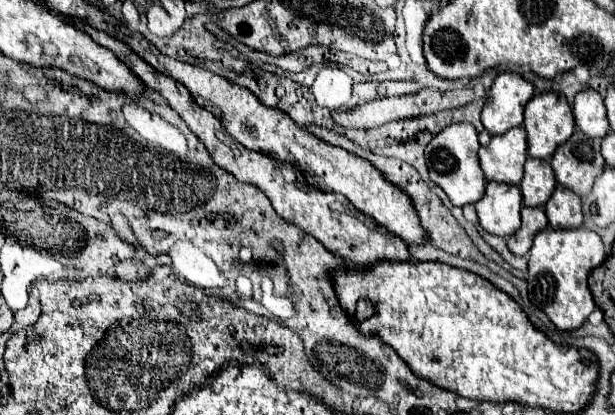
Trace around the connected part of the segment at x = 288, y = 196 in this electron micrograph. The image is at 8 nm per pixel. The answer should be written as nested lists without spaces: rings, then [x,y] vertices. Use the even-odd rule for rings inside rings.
[[[75,21],[75,27],[83,29],[95,43],[101,43],[103,47],[111,49],[135,75],[139,75],[139,79],[151,87],[153,91],[157,91],[159,95],[163,95],[167,99],[167,103],[171,105],[173,111],[177,111],[181,115],[181,119],[189,125],[189,129],[201,139],[201,143],[207,147],[209,155],[213,157],[213,161],[229,171],[237,181],[245,181],[245,183],[253,183],[257,185],[271,201],[273,209],[277,211],[279,217],[291,221],[293,225],[301,227],[303,231],[307,231],[309,235],[313,235],[317,241],[321,241],[325,245],[327,251],[337,253],[345,259],[349,259],[353,265],[357,267],[367,267],[373,265],[379,259],[389,259],[389,261],[409,261],[411,255],[407,251],[407,243],[401,241],[399,237],[395,237],[391,231],[387,231],[385,227],[377,225],[371,217],[361,215],[343,195],[337,193],[323,193],[315,187],[311,187],[301,173],[297,173],[297,179],[287,183],[281,175],[281,163],[275,163],[275,159],[263,155],[263,153],[255,153],[255,151],[247,151],[241,143],[235,143],[235,139],[231,139],[231,135],[227,135],[227,131],[223,129],[223,125],[219,123],[219,119],[215,119],[215,115],[211,115],[207,109],[199,107],[195,103],[195,99],[191,99],[191,93],[187,91],[187,87],[183,87],[183,83],[157,73],[153,67],[149,67],[143,59],[139,59],[139,55],[135,55],[123,41],[103,33],[103,31],[95,31],[93,27],[89,27],[87,23]]]

